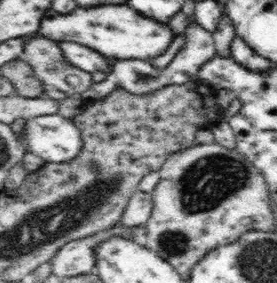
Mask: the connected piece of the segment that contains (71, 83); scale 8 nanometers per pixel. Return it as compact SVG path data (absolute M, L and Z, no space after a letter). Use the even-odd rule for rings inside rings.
M40 34L26 36L22 59L34 69L40 82L66 95L81 95L93 85L90 73L72 67L66 61L56 40Z

